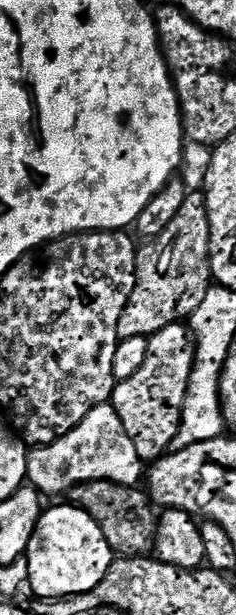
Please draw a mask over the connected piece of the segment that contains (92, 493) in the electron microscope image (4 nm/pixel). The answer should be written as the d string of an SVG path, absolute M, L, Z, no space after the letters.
M108 480L81 482L70 489L69 501L79 506L100 528L106 532L106 539L115 555L128 558L146 556L155 549L155 538L158 532L159 515L150 501L150 495L138 486L125 486Z

